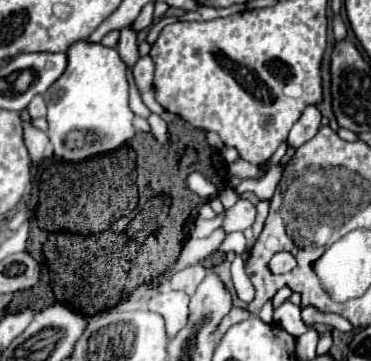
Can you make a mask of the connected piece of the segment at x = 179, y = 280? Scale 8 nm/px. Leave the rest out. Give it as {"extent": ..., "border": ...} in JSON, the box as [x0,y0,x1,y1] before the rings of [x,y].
{"extent":[172,264,206,296],"border":[[[192,264],[192,266],[186,266],[184,270],[176,272],[172,276],[172,290],[182,290],[186,292],[188,296],[194,294],[194,288],[202,282],[202,278],[206,276],[206,268],[200,266],[200,264]]]}

